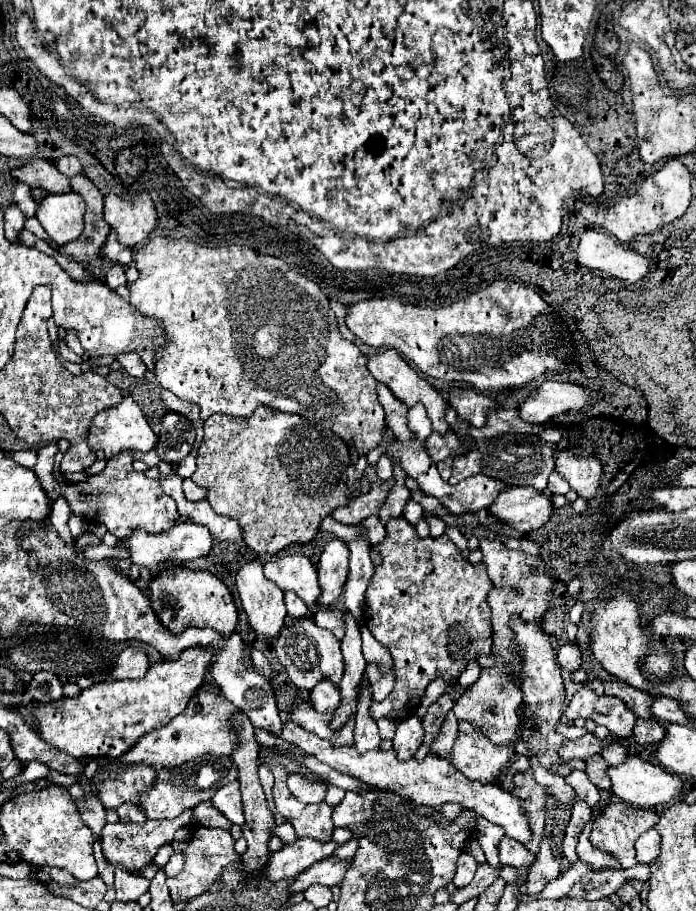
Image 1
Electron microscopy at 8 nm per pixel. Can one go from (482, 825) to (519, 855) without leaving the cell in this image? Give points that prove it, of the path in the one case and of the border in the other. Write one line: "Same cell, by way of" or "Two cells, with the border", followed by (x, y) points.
Two cells, with the border (501, 864), (499, 858), (498, 845), (499, 842), (501, 842), (501, 840), (503, 840), (503, 838), (506, 835)

